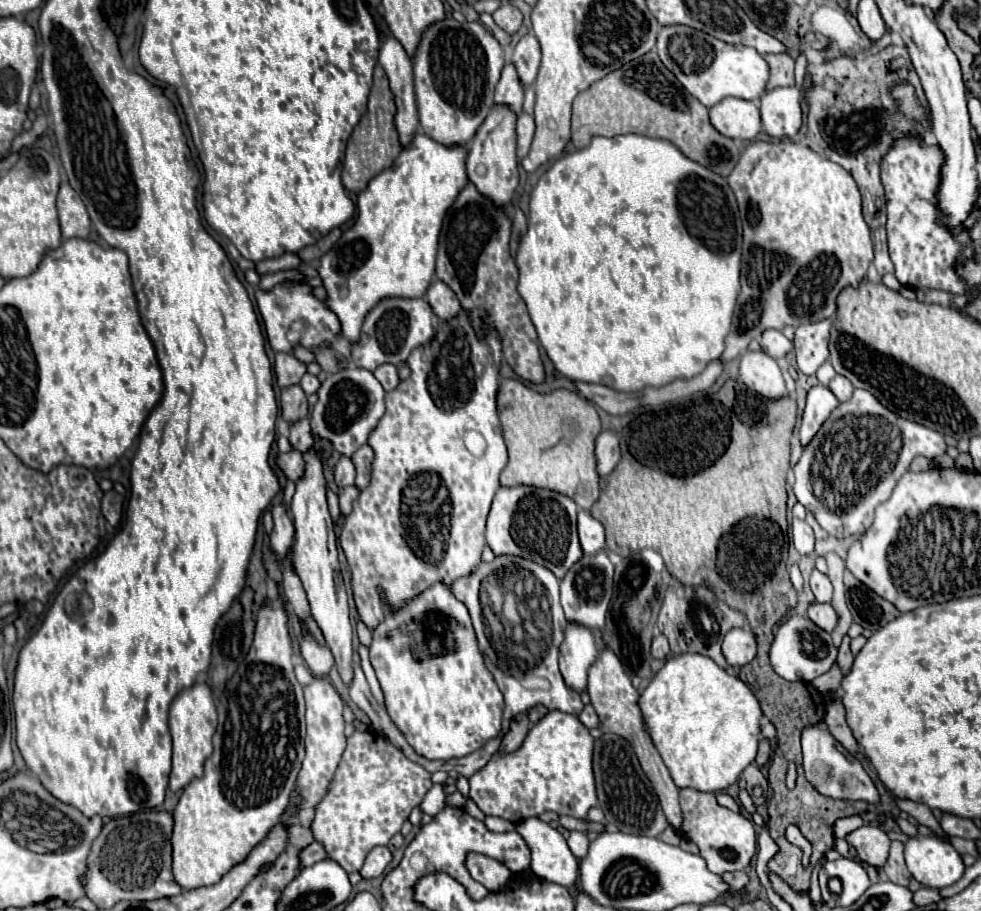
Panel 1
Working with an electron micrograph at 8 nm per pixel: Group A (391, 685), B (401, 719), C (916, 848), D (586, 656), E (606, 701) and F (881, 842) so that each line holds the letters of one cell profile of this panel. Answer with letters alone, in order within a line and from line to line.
A B
C
D
E
F

